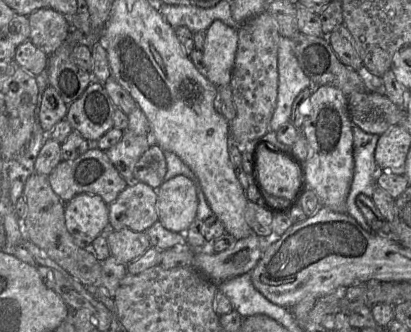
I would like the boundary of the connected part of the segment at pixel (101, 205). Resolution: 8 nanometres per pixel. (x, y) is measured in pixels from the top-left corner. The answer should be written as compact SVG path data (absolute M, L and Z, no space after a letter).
M81 193L65 204L65 222L73 241L90 249L109 222L108 204L99 195Z

